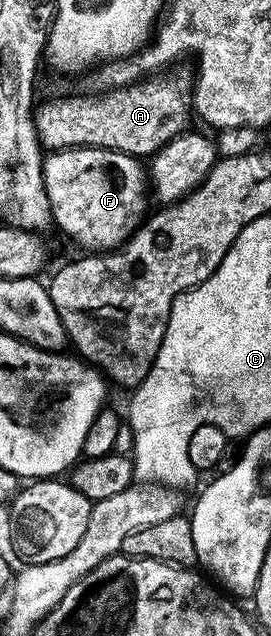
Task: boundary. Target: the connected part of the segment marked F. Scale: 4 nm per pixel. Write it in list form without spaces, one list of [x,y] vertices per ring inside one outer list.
[[[77,146],[71,150],[56,150],[43,157],[42,175],[44,176],[44,188],[48,192],[53,225],[59,226],[68,237],[75,238],[83,246],[83,251],[117,250],[138,229],[147,213],[148,174],[143,163],[130,154],[115,150],[101,150],[95,146]]]

